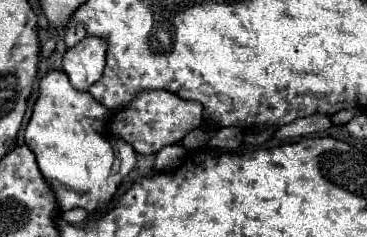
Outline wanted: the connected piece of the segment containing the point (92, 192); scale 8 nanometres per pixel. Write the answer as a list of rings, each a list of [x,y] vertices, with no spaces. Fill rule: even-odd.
[[[49,72],[41,80],[41,94],[33,106],[33,116],[25,128],[25,144],[35,154],[39,170],[43,172],[51,190],[55,192],[61,212],[69,208],[85,208],[93,216],[105,214],[107,204],[113,200],[119,184],[135,168],[137,158],[131,144],[118,142],[118,151],[113,147],[110,134],[106,133],[109,116],[111,116],[111,110],[99,104],[89,92],[81,92],[73,88],[65,72]]]

